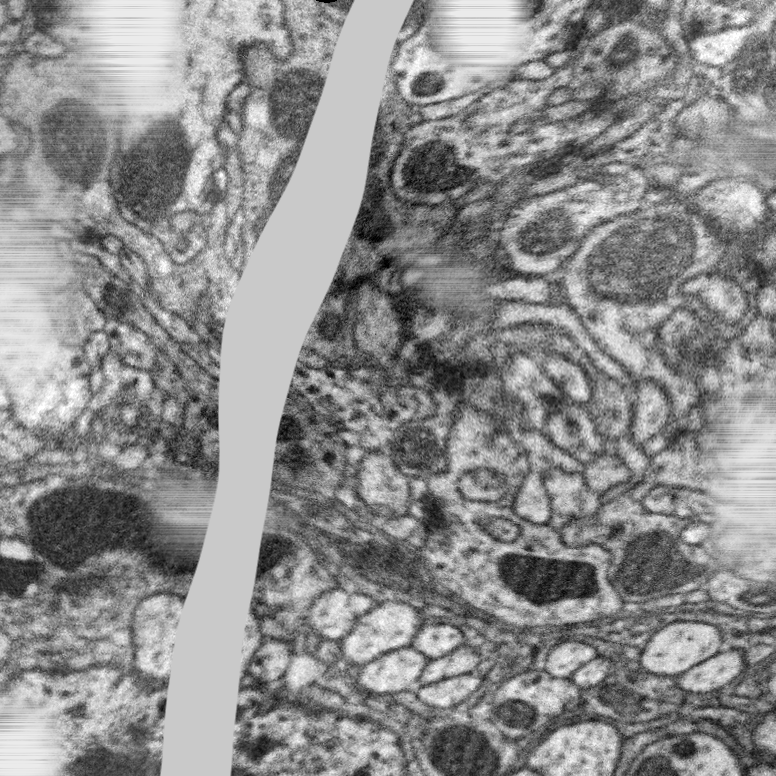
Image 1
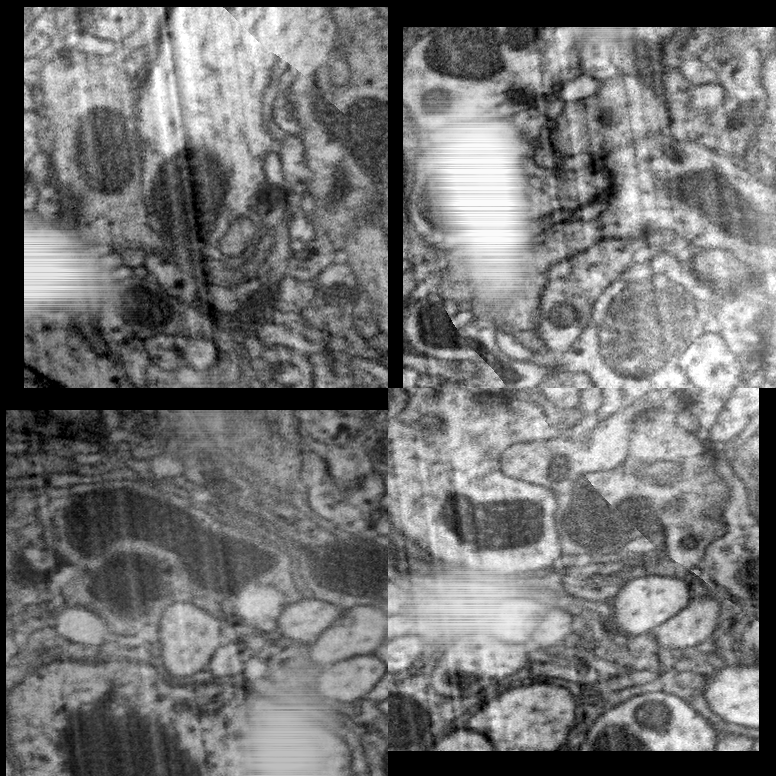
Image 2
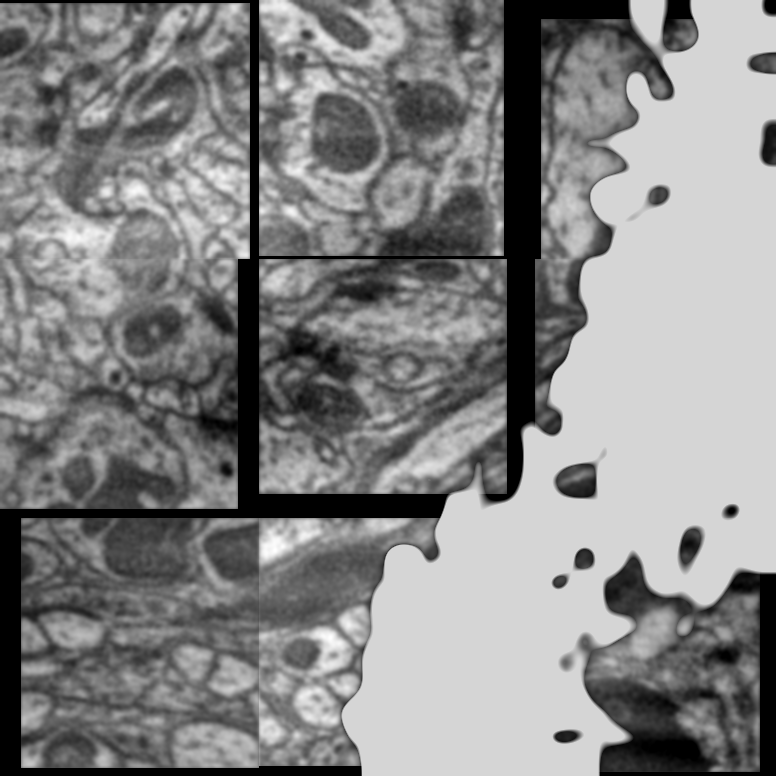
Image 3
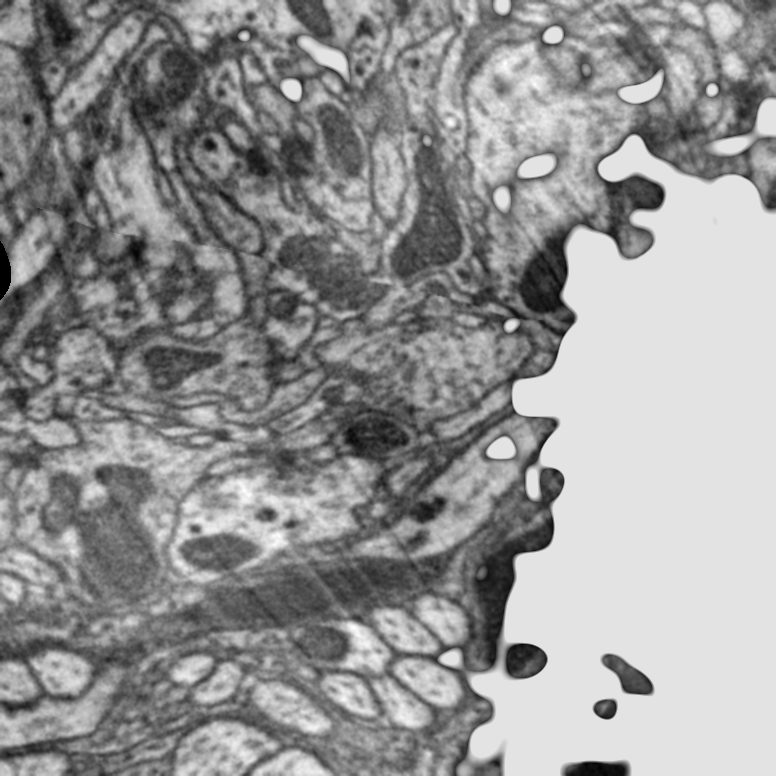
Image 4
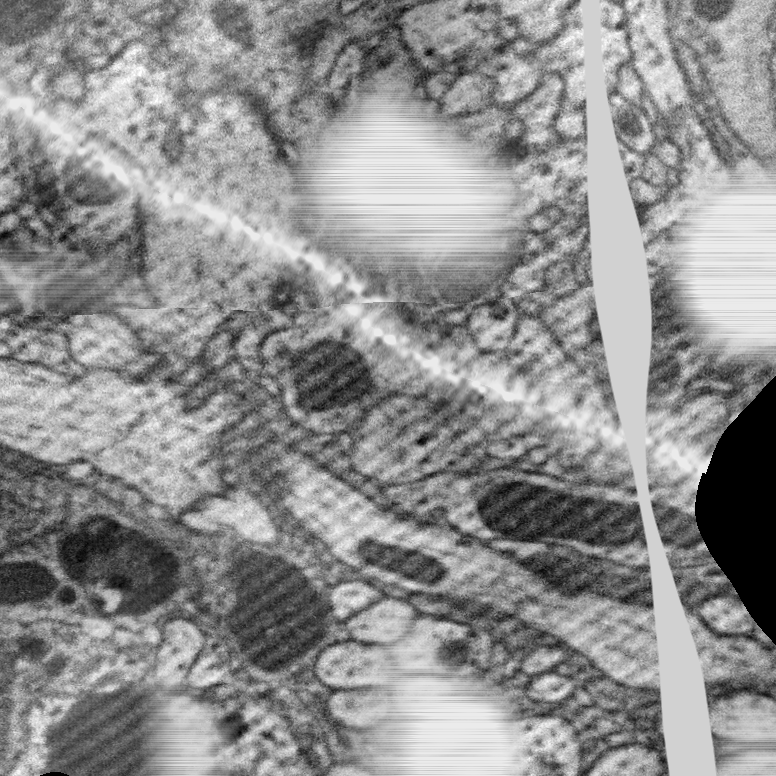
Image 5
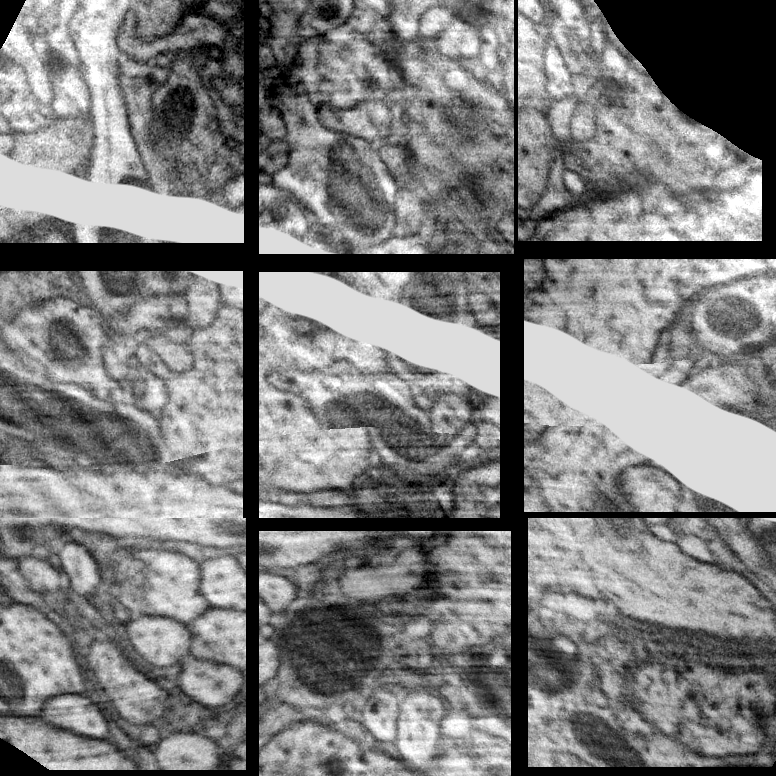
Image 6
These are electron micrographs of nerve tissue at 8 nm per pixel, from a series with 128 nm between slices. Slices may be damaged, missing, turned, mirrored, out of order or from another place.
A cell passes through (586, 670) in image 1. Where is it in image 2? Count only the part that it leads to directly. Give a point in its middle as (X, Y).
(555, 626)

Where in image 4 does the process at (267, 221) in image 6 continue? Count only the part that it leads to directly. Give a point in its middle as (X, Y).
(294, 326)

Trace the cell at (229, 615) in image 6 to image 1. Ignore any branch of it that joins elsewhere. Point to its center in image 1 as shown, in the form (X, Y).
(392, 673)

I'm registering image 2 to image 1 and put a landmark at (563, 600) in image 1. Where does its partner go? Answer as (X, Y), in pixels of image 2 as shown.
(507, 548)

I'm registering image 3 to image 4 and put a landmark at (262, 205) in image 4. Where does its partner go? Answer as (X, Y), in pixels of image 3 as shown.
(236, 186)

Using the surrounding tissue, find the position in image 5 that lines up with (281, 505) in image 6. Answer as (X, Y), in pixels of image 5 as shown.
(395, 510)

